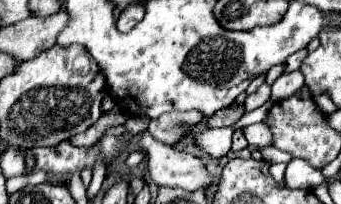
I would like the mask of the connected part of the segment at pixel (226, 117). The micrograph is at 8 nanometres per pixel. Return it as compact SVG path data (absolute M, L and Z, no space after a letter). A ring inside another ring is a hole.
M233 105L231 109L221 109L219 113L215 113L215 117L211 117L207 123L209 127L227 127L227 125L233 125L241 119L243 115L243 107L239 105Z

